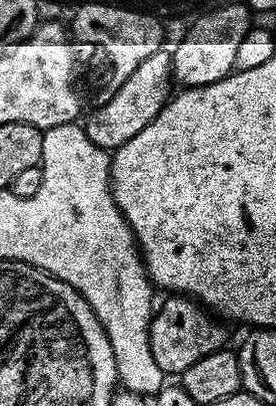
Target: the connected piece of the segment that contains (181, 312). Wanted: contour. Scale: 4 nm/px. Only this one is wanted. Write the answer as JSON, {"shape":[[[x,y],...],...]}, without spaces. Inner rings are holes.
{"shape":[[[170,295],[167,298],[162,306],[157,306],[150,319],[150,346],[162,374],[180,375],[188,371],[192,363],[204,359],[204,355],[212,355],[218,349],[227,348],[227,326],[217,316],[211,315],[189,295]]]}

